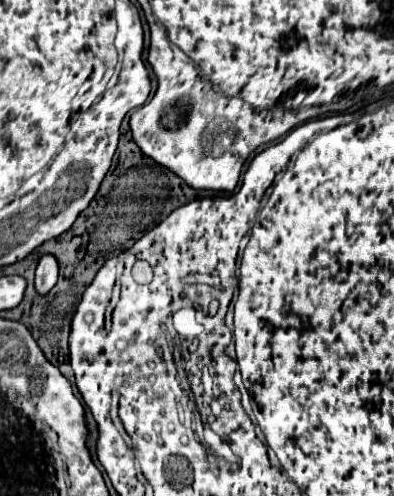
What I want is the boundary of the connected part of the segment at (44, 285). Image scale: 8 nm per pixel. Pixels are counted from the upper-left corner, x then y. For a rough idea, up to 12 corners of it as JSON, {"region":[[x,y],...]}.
{"region":[[42,256],[36,268],[34,288],[46,296],[58,280],[54,256]]}

